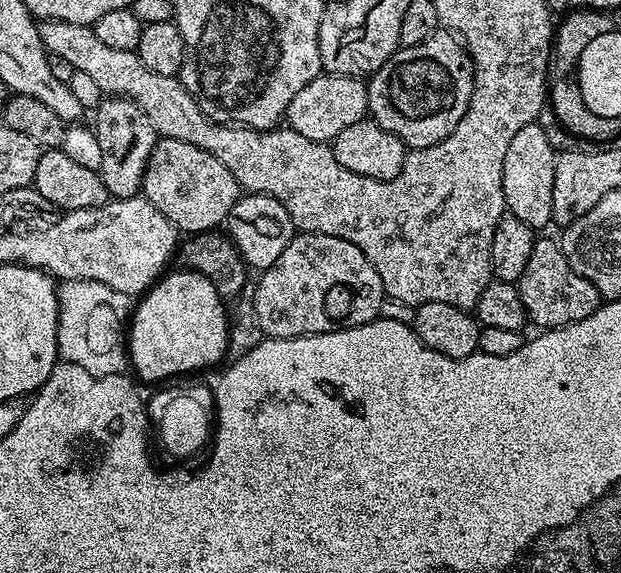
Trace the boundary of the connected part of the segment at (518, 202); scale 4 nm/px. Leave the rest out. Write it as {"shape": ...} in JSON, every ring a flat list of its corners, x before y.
{"shape":[[534,122,523,126,523,130,511,138,507,158,503,158,503,194,508,215,519,218,534,230,550,227,553,219,553,187,558,158,548,134,539,125]]}

